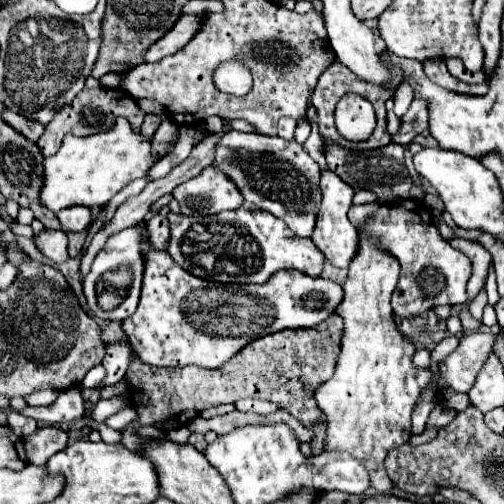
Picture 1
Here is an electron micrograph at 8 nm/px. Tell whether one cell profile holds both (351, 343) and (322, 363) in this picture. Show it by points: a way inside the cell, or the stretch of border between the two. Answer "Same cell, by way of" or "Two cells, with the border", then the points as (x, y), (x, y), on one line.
Two cells, with the border (327, 418), (325, 418), (325, 413), (315, 402), (315, 392), (318, 387), (329, 381), (335, 373), (343, 331), (343, 319), (336, 312)

